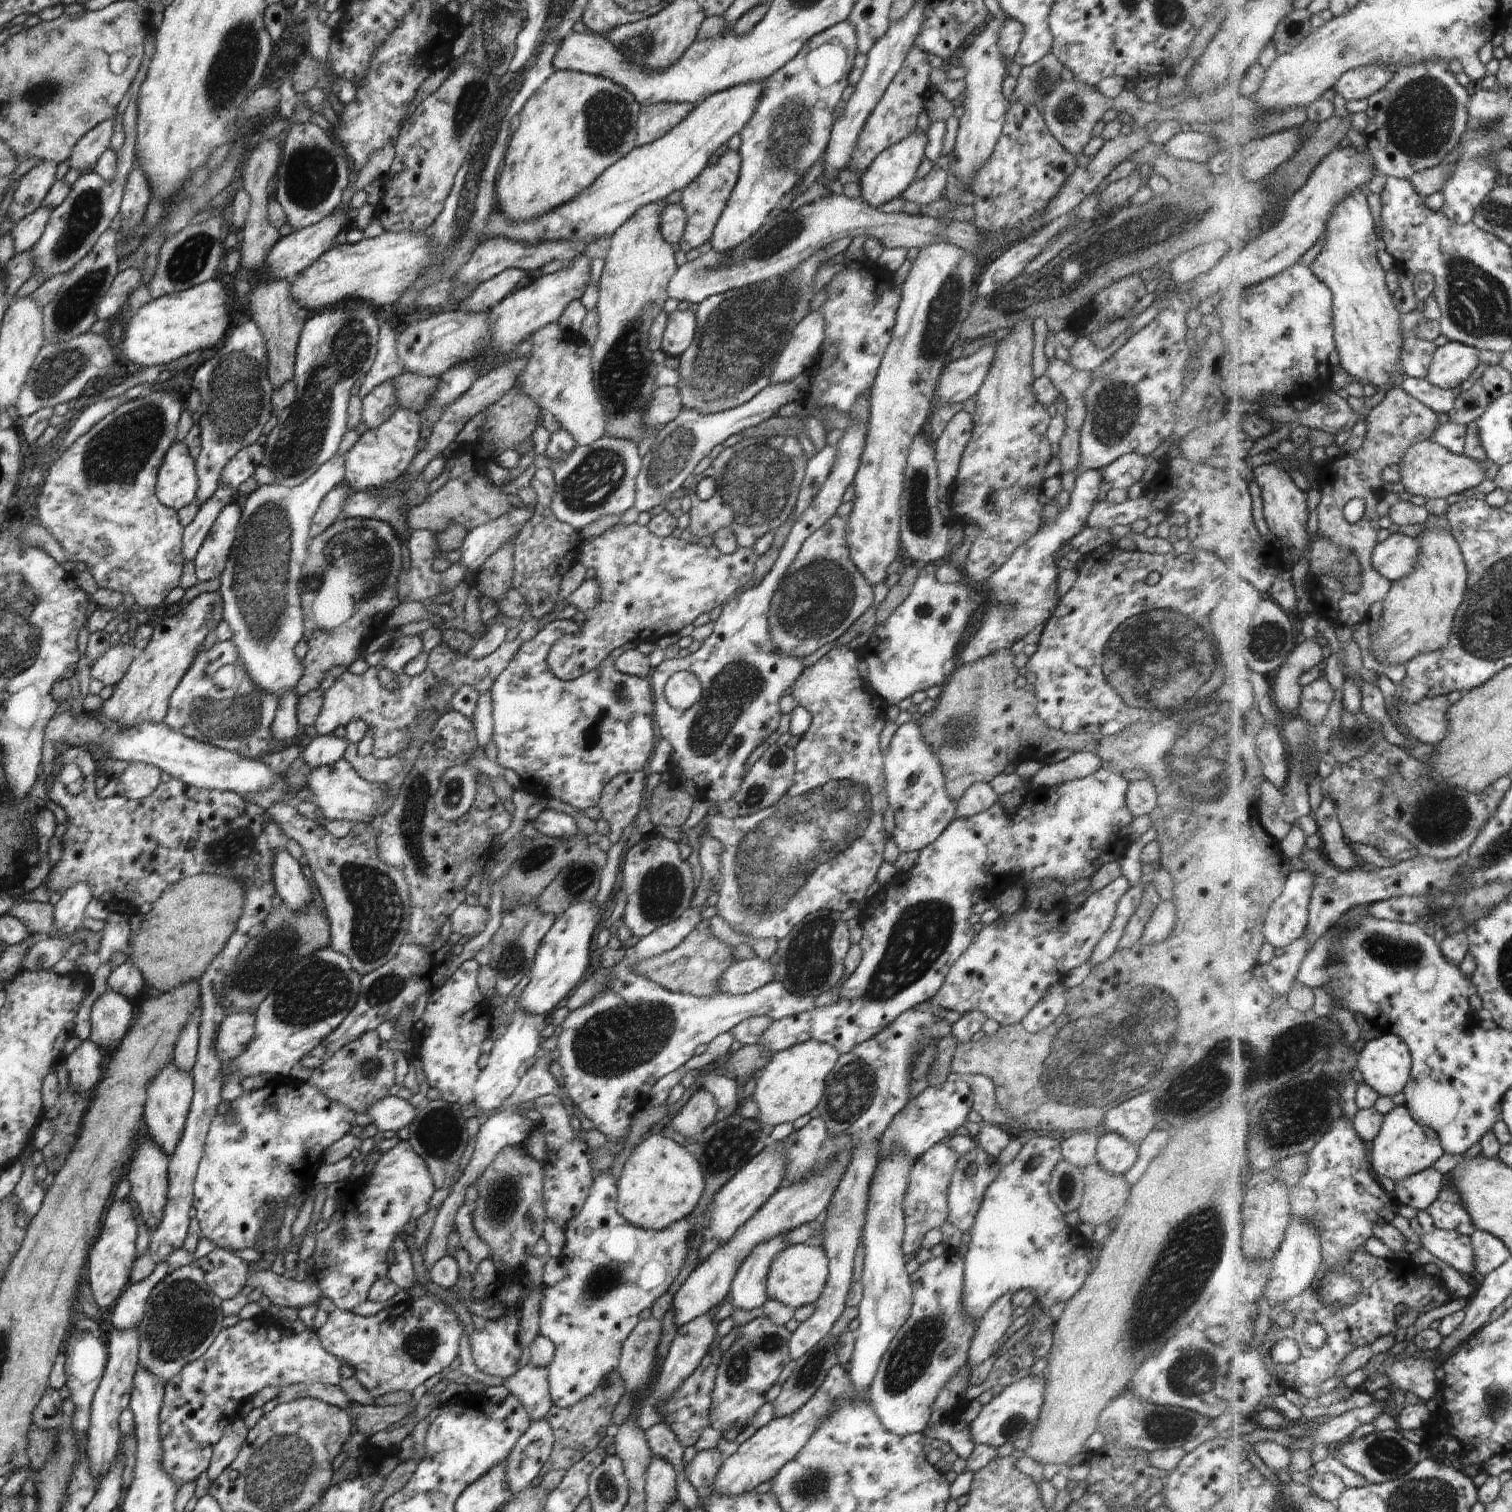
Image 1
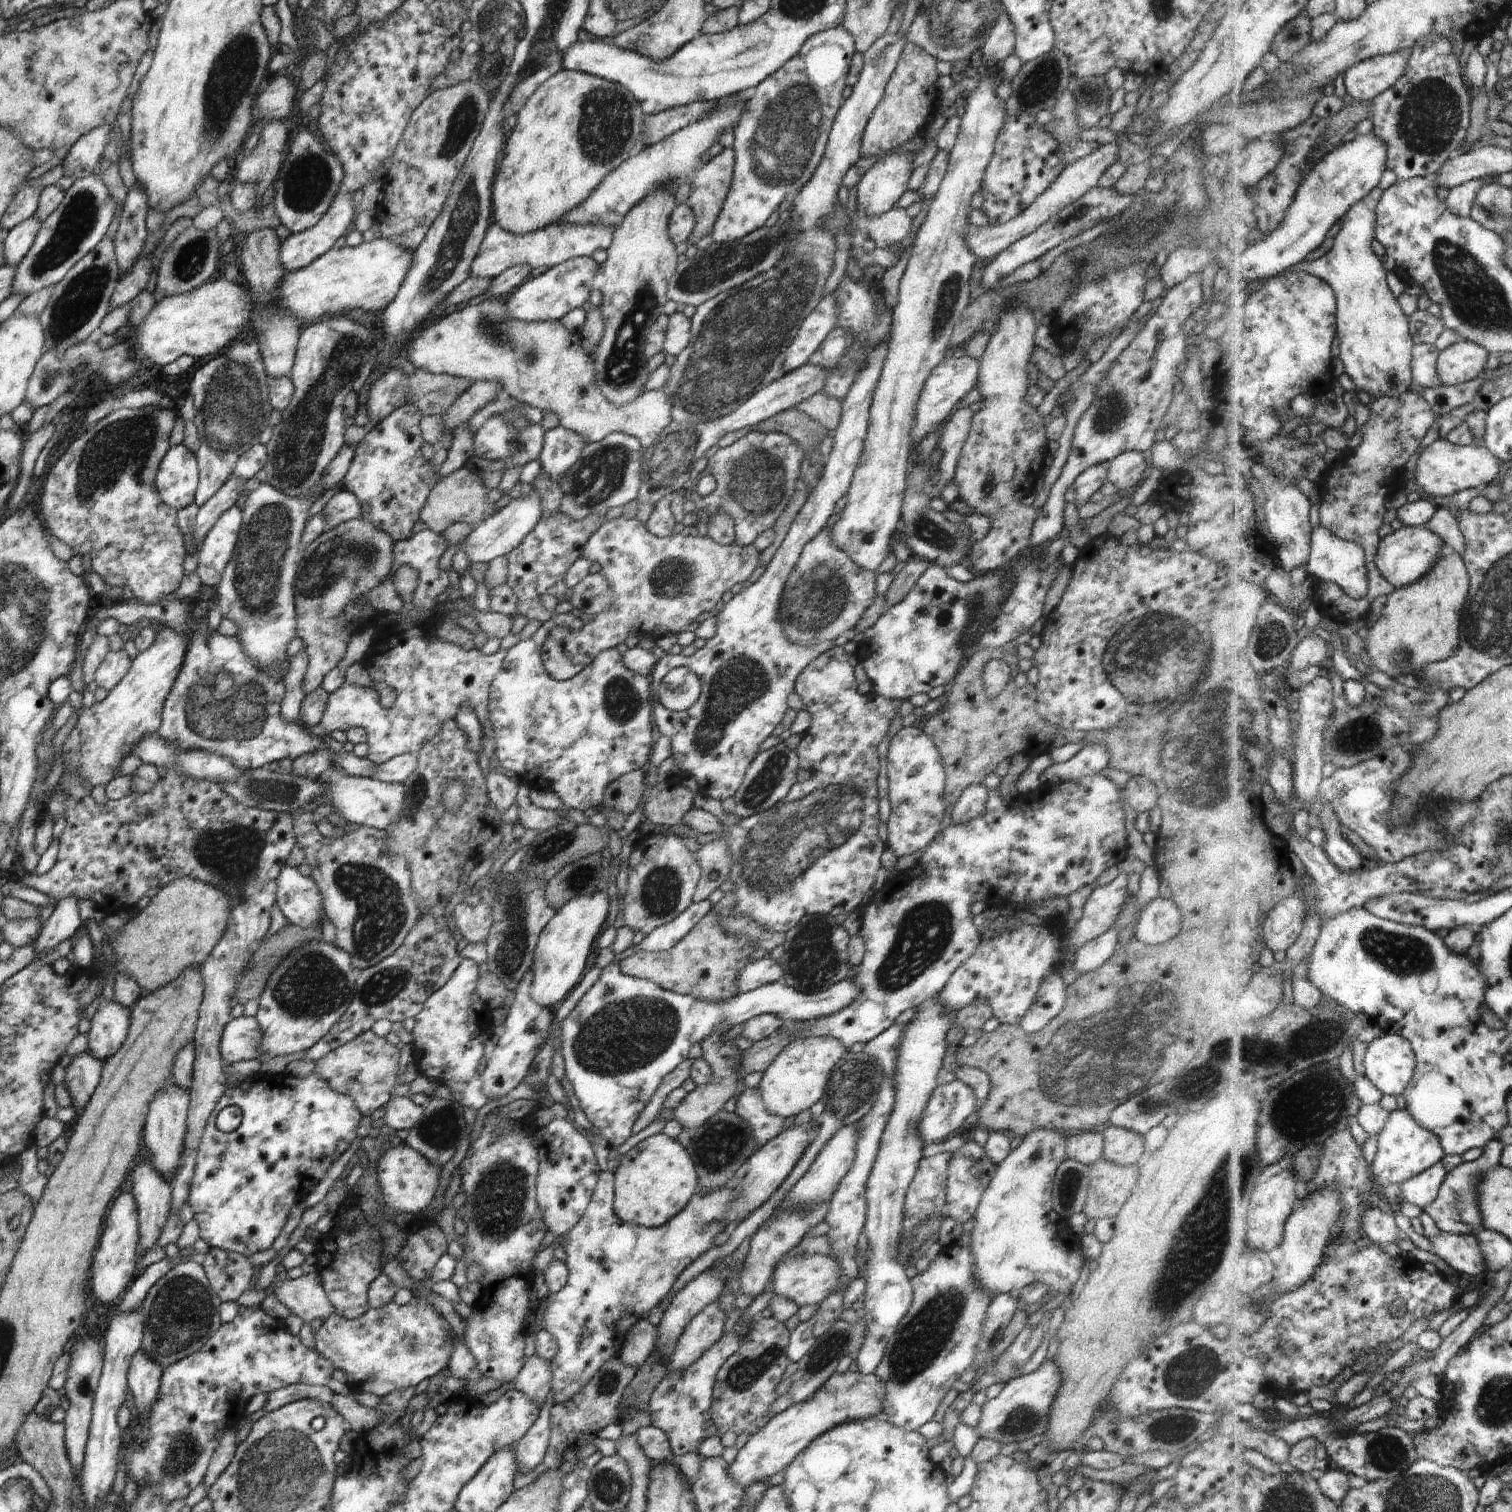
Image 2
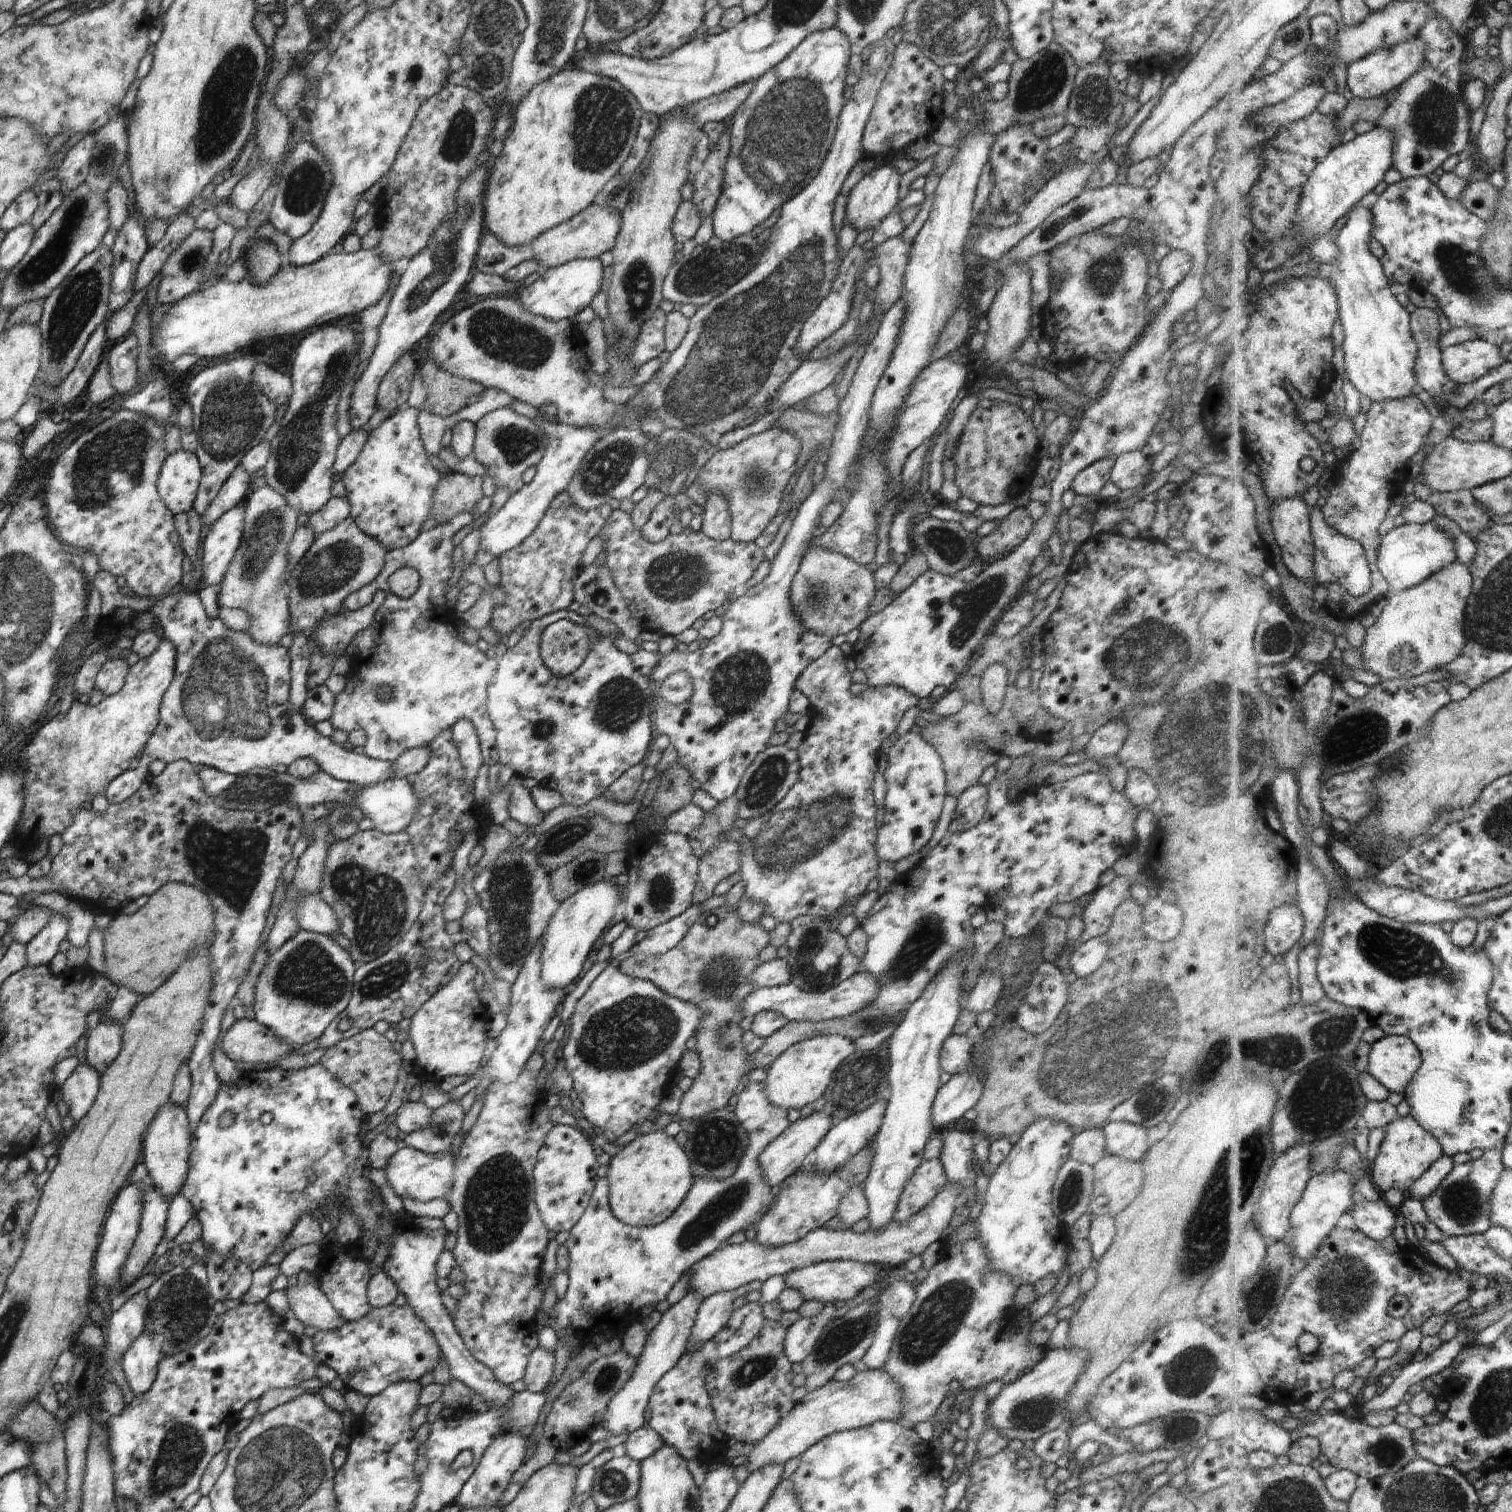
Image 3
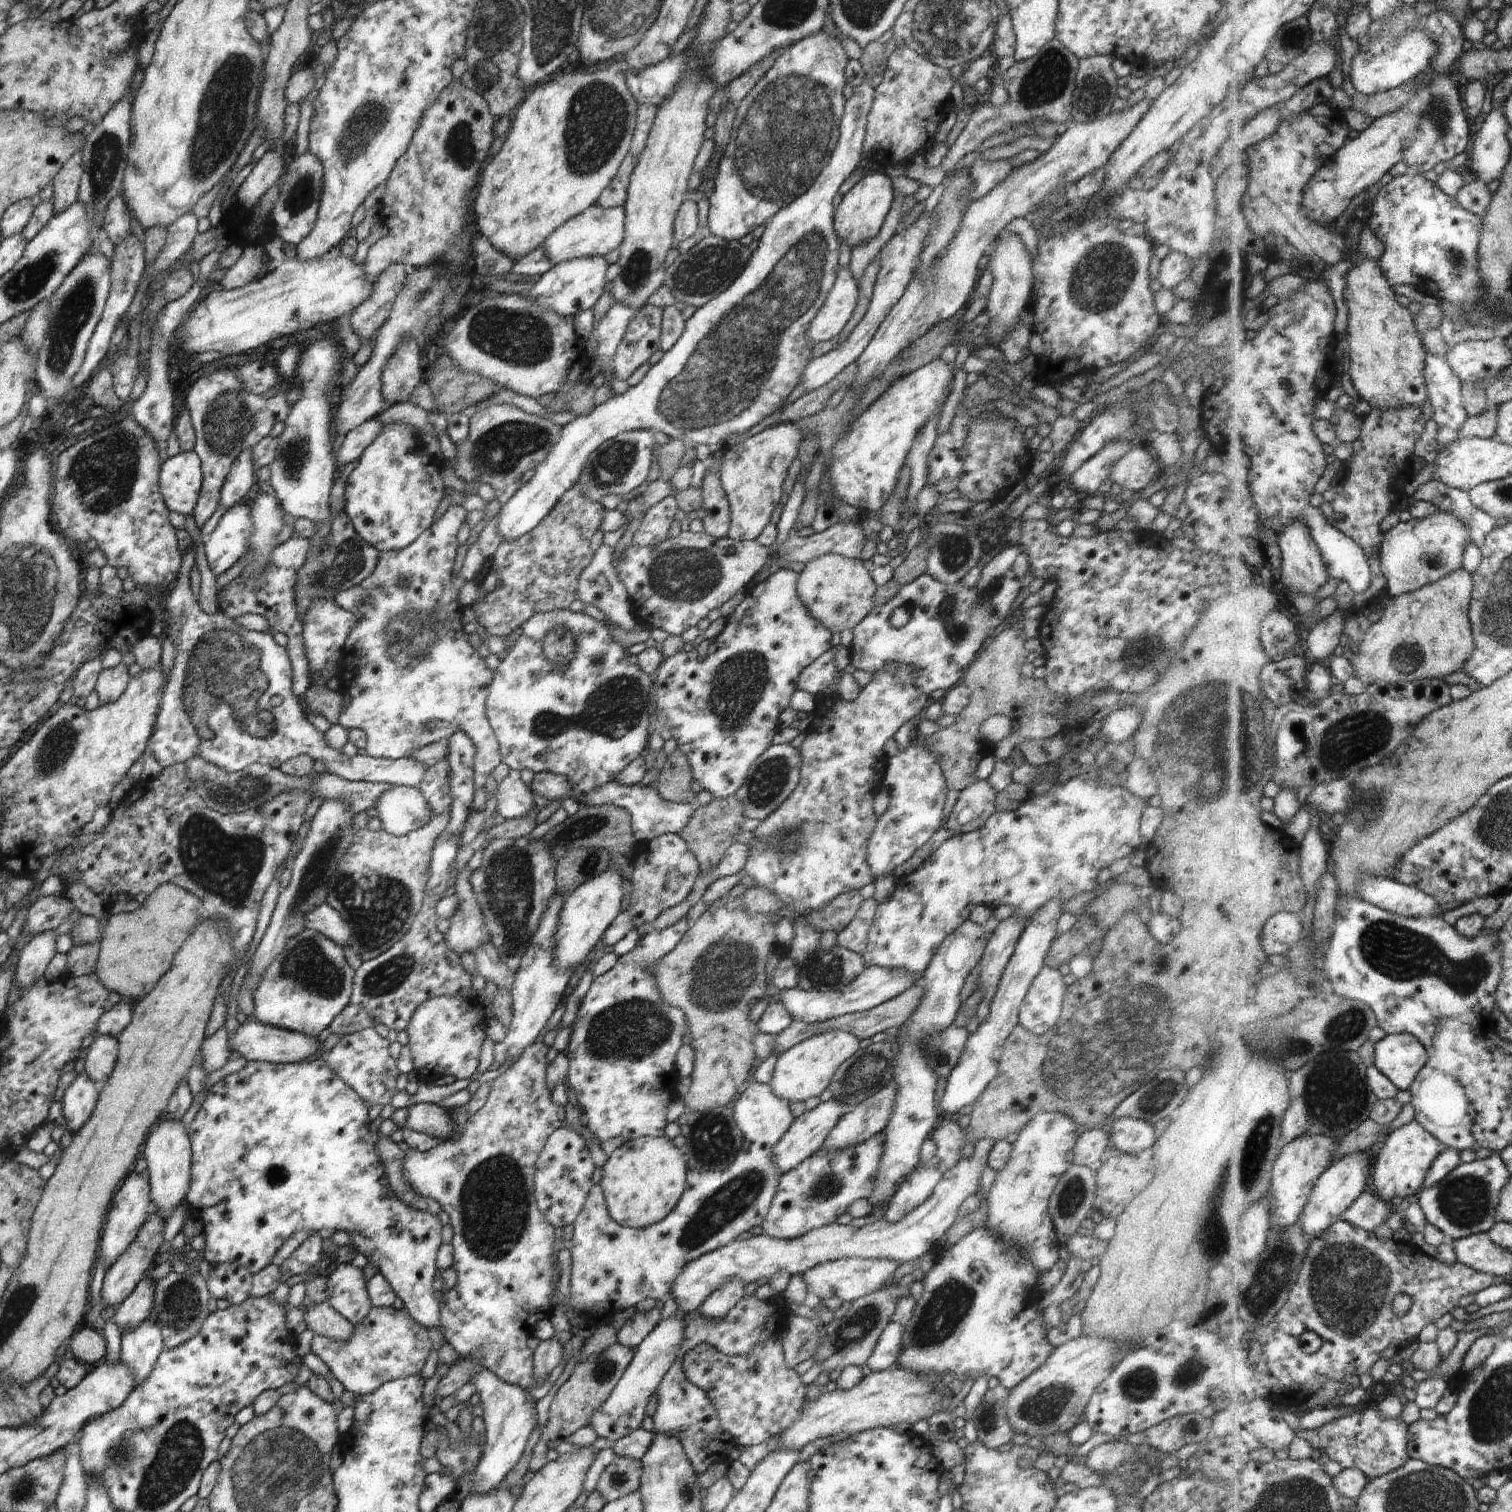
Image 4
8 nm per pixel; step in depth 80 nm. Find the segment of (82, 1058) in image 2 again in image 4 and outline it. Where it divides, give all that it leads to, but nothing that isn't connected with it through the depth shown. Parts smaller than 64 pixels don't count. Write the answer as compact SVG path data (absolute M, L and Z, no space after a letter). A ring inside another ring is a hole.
M78 1074L72 1084L65 1090L63 1102L63 1115L66 1118L65 1129L71 1134L82 1130L86 1121L95 1109L100 1087L86 1074Z

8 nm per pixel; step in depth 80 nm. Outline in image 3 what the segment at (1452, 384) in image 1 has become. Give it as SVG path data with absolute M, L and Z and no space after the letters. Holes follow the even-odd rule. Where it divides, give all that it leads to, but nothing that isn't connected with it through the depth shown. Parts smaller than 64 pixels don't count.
M1482 338L1442 349L1447 373L1460 385L1476 382L1508 361L1496 343Z

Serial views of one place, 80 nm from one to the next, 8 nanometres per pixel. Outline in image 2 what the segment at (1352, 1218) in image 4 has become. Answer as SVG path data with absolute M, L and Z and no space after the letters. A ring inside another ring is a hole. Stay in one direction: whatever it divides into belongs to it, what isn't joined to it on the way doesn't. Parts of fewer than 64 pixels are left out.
M1379 1207L1368 1212L1366 1220L1366 1234L1377 1244L1383 1246L1397 1244L1402 1232L1396 1224L1395 1216L1388 1210L1381 1210Z

